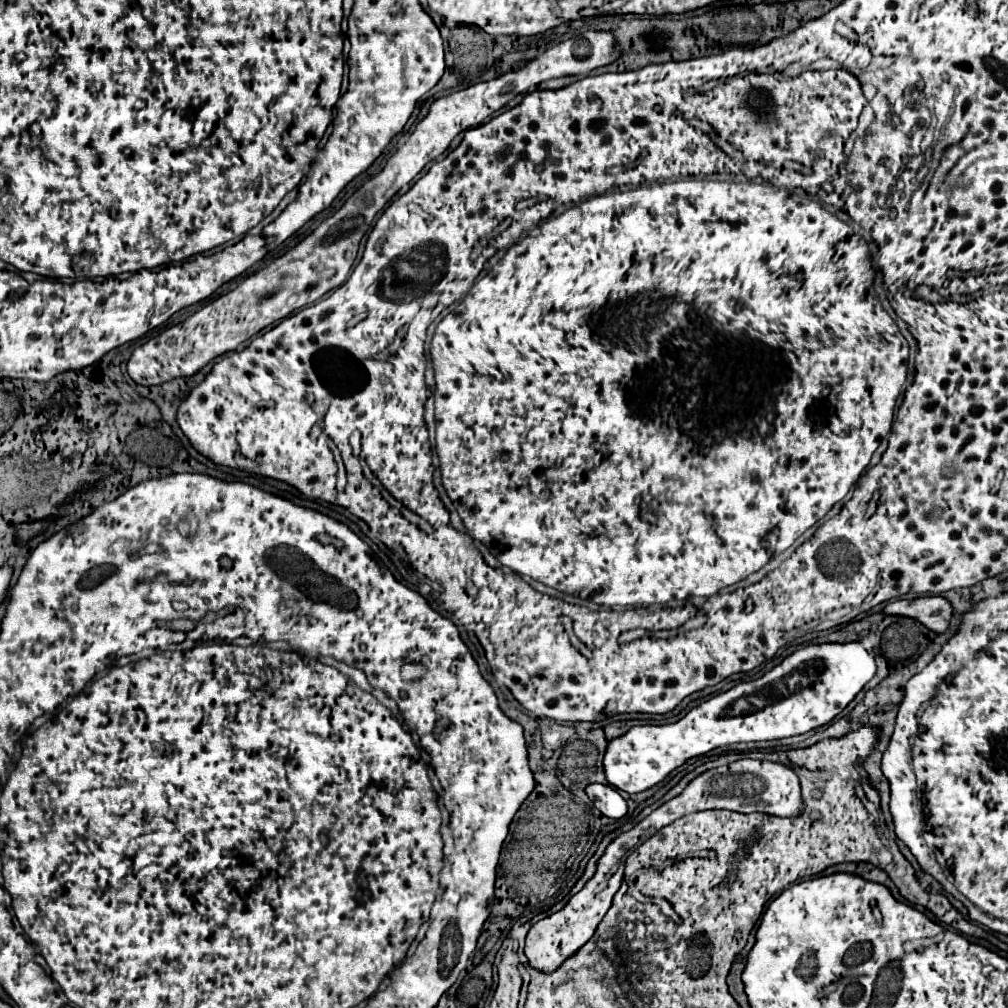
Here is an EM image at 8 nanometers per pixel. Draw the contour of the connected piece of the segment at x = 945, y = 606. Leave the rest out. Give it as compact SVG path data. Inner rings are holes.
M922 595L916 599L898 599L890 601L884 607L884 613L888 615L906 615L922 625L926 625L930 631L944 633L950 627L952 621L952 603L944 599L942 595Z

